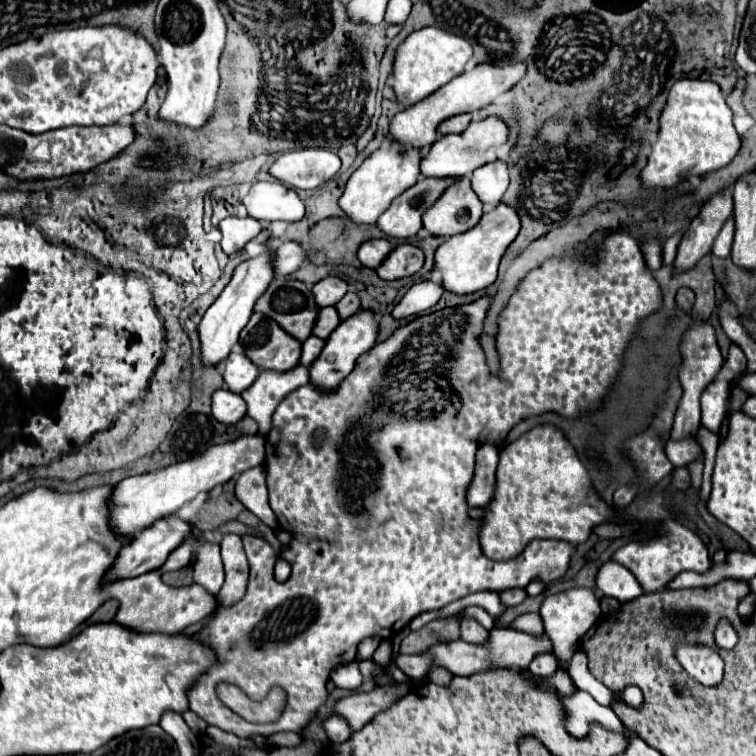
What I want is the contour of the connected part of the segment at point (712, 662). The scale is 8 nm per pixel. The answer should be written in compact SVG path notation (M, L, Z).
M679 645L677 659L685 667L685 671L705 687L715 687L723 679L723 659L709 647Z

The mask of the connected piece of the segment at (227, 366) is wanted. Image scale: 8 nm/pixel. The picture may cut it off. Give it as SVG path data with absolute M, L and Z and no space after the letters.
M231 353L223 363L223 379L233 393L243 393L257 375L257 367L243 353Z

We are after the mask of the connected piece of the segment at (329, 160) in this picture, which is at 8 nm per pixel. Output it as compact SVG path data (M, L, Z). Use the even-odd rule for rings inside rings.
M301 149L283 153L271 165L271 175L295 189L317 189L341 167L341 159L329 149Z

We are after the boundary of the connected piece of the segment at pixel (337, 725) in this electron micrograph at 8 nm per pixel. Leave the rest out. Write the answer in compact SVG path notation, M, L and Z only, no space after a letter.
M339 715L329 717L329 719L323 723L323 731L325 731L329 743L333 743L333 745L337 745L337 743L345 743L345 741L349 739L349 735L351 735L349 725L347 725L345 719L341 719Z

